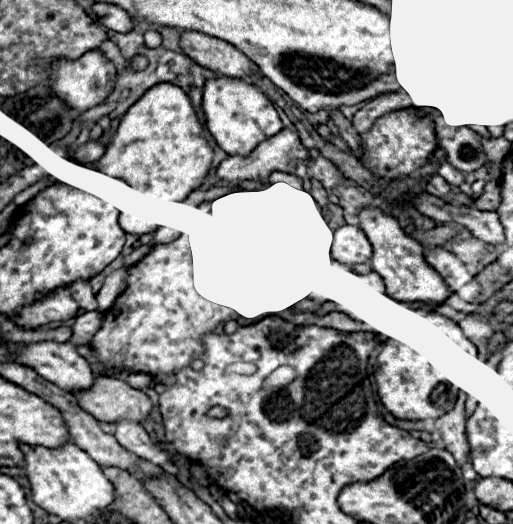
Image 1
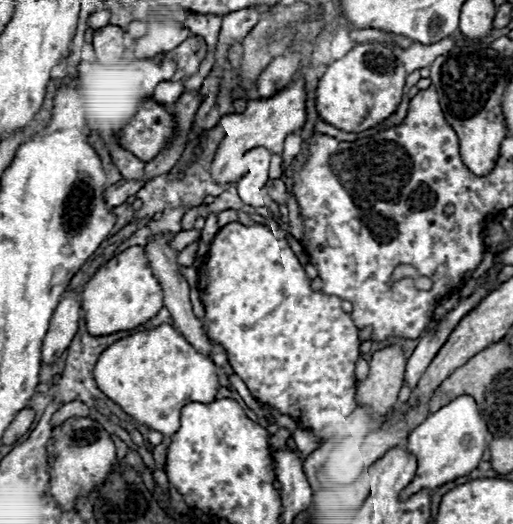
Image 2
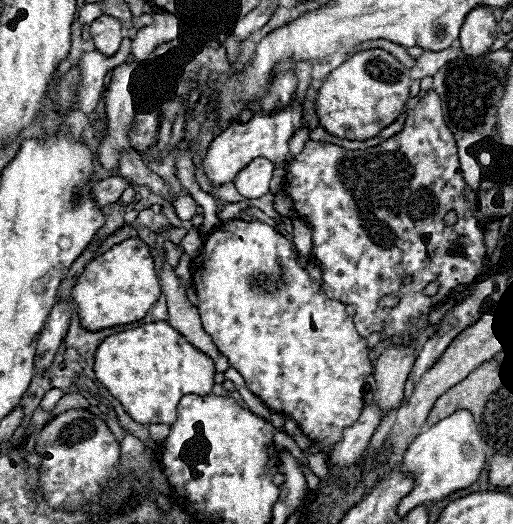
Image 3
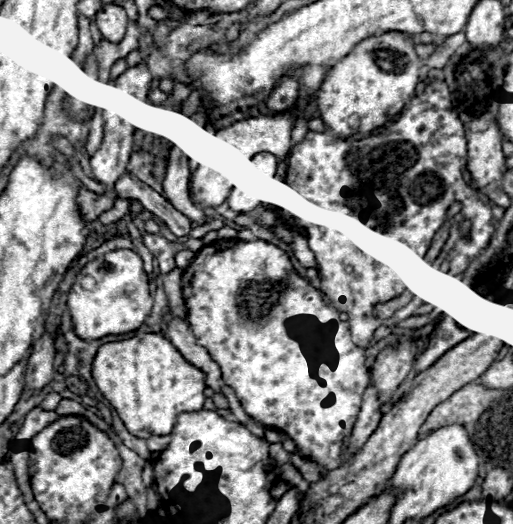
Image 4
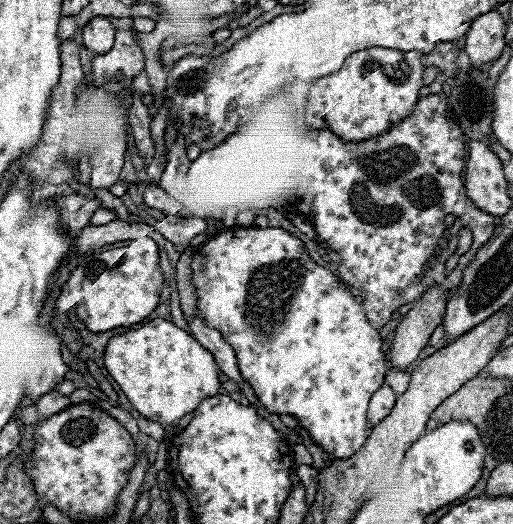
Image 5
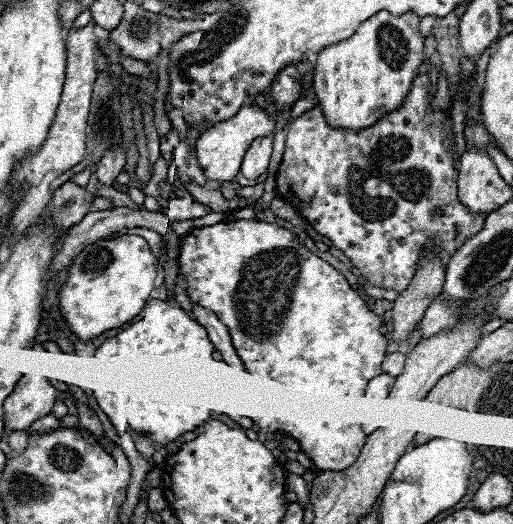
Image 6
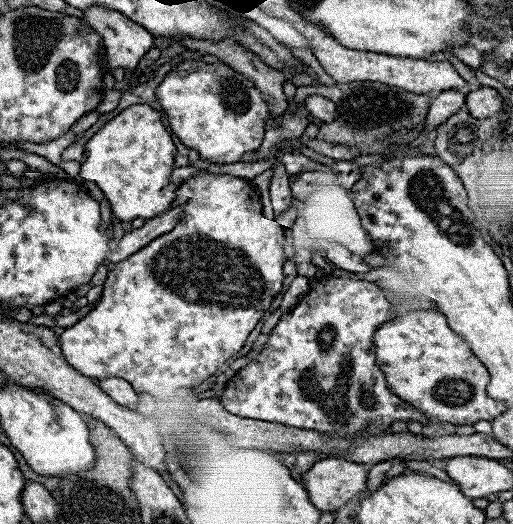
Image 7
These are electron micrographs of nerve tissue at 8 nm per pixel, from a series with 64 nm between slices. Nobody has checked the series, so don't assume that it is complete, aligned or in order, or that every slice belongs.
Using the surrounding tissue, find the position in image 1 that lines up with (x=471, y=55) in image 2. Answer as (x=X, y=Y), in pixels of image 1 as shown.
(x=453, y=487)

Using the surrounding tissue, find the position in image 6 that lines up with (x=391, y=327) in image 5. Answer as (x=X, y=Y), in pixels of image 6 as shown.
(x=386, y=313)

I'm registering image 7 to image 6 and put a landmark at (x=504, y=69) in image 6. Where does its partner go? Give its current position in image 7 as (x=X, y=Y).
(x=441, y=502)

